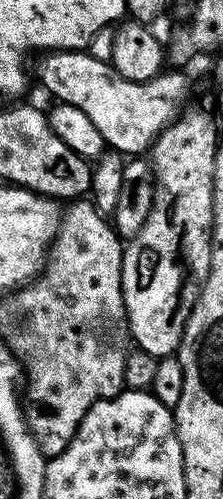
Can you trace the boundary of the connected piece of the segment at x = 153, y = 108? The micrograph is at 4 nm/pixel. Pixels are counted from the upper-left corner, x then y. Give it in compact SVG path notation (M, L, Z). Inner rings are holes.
M47 51L39 61L39 81L52 93L56 102L77 107L77 111L85 111L93 122L93 130L99 133L98 140L120 155L143 155L150 150L155 138L165 126L170 125L180 112L179 104L183 101L183 92L187 89L187 81L182 72L160 72L152 81L130 81L116 73L108 62L97 59L89 51Z

